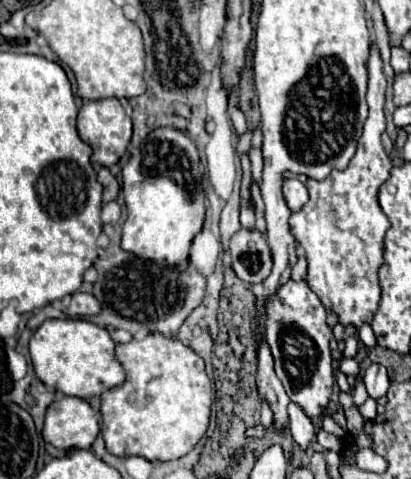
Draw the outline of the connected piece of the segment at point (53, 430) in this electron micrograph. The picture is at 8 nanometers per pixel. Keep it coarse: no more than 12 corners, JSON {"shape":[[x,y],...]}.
{"shape":[[59,396],[43,440],[59,454],[91,448],[99,420],[87,400]]}

